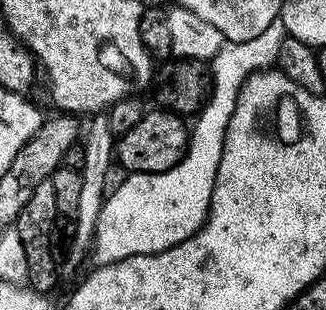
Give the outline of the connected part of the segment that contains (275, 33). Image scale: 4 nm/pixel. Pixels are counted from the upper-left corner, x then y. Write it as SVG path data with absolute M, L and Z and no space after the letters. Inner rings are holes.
M278 19L267 29L261 30L257 38L249 38L236 44L224 43L222 50L210 61L211 95L194 117L183 160L164 172L130 173L125 182L121 182L121 187L104 199L100 217L97 218L93 249L96 265L164 252L185 242L203 226L211 212L217 168L221 166L223 143L237 106L241 86L255 72L270 69L278 61L281 42L287 35L287 31L283 29L283 21Z

